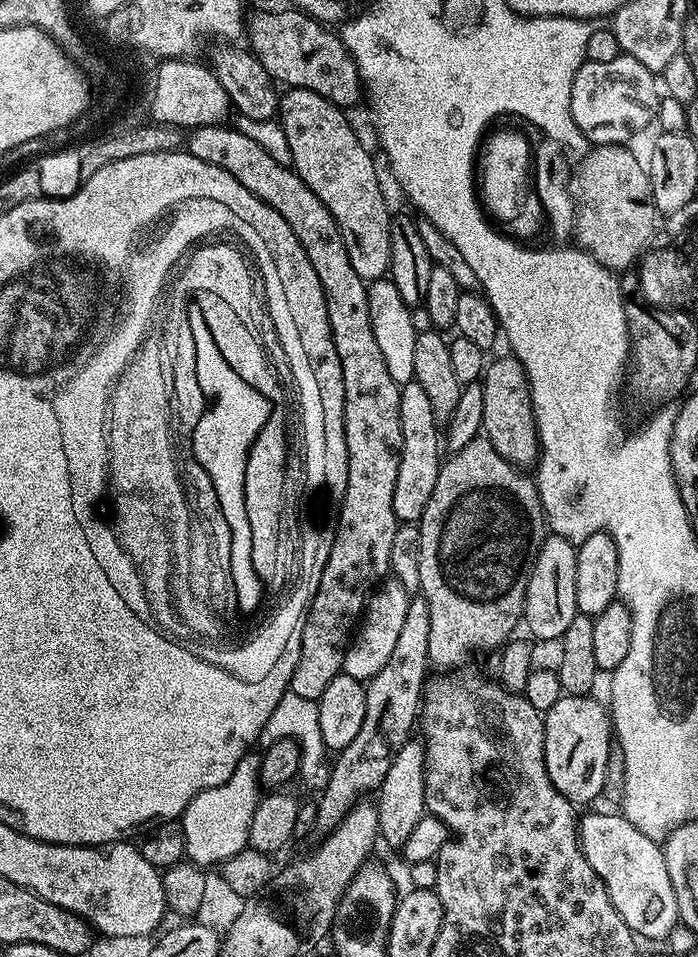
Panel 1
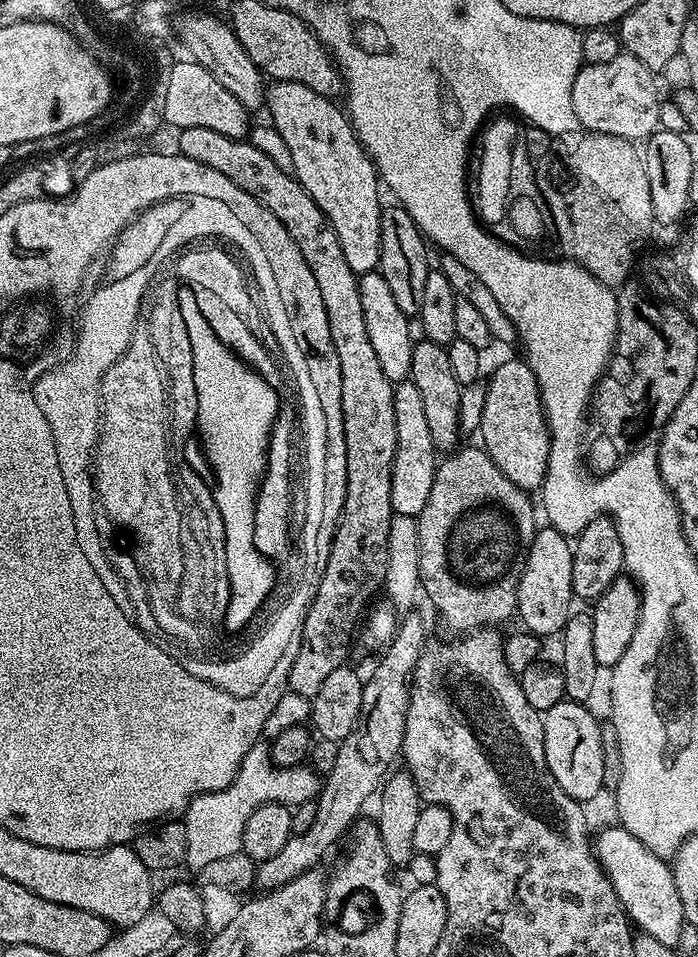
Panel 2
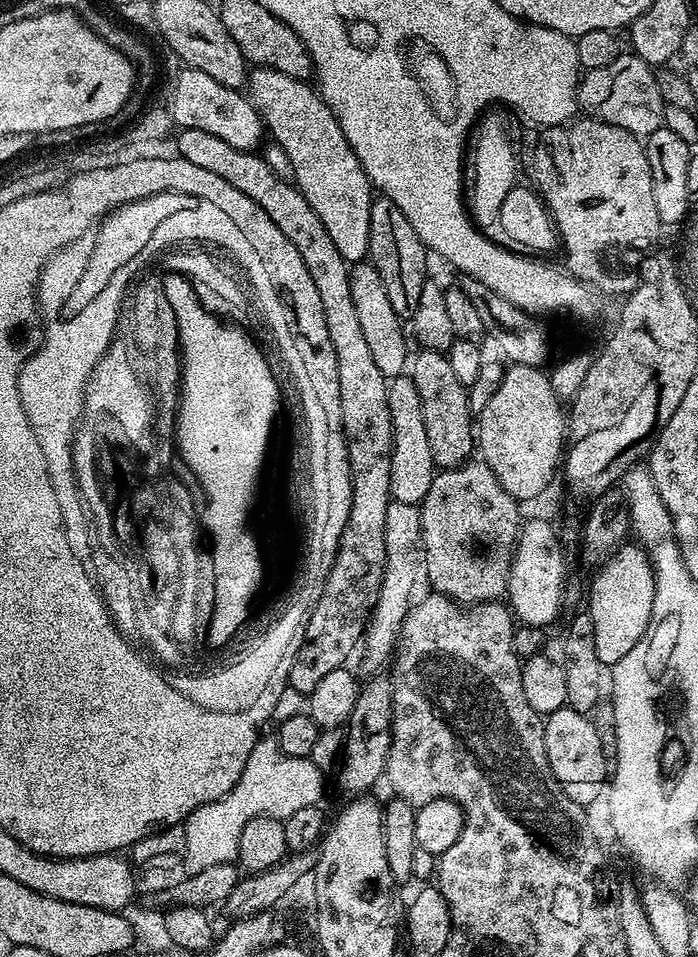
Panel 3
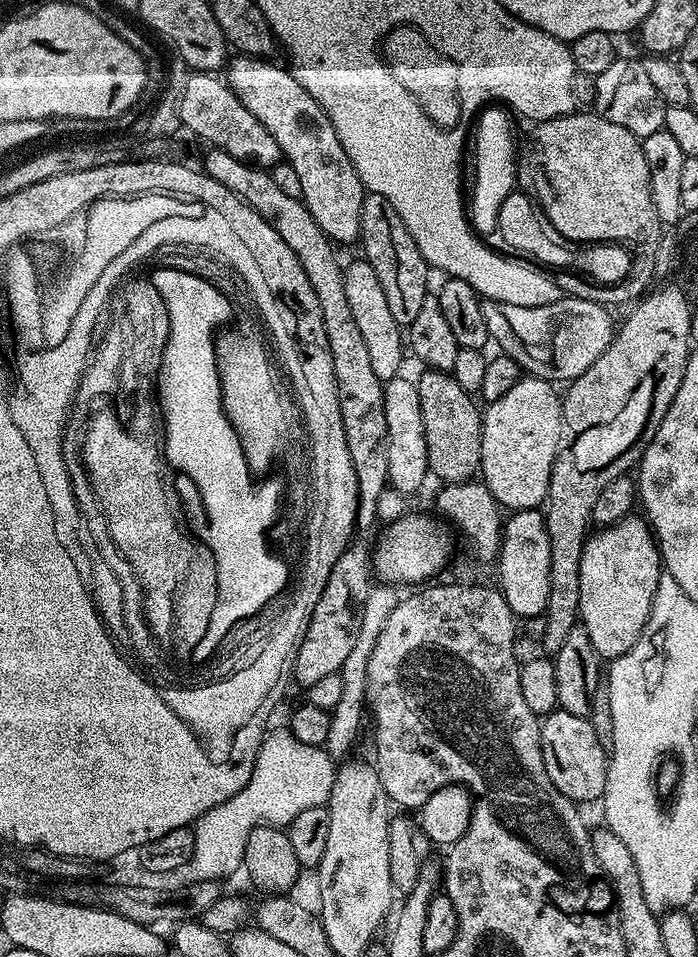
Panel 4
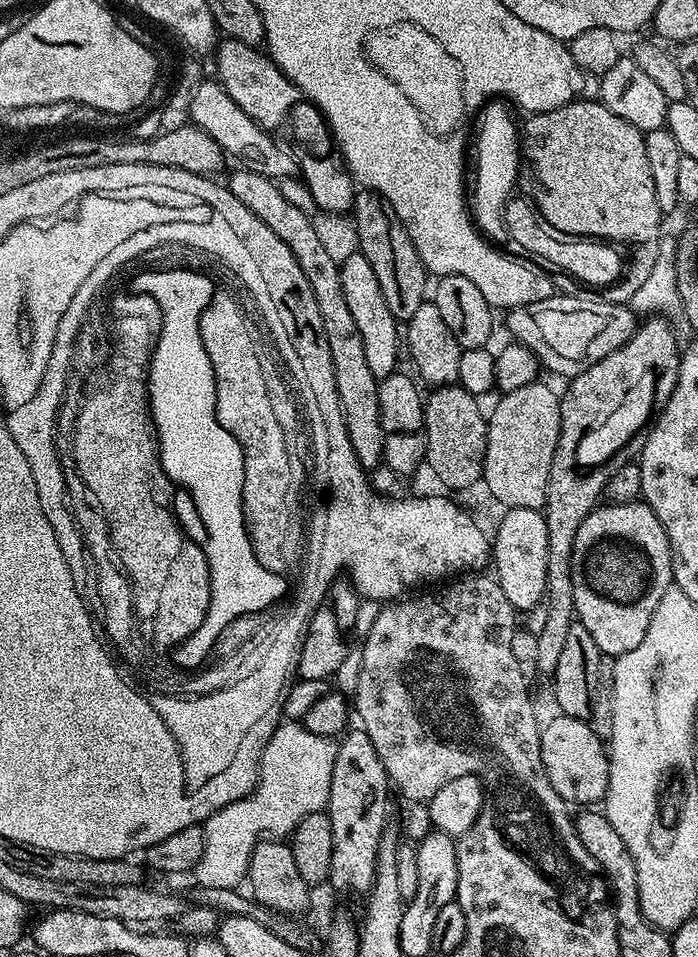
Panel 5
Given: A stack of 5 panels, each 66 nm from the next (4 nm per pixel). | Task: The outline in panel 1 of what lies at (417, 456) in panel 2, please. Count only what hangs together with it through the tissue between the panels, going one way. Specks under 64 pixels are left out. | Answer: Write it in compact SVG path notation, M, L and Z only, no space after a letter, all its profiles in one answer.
M416 380L400 385L398 418L402 418L402 450L398 462L398 479L394 481L394 514L401 525L415 525L434 494L442 463L442 432L434 418L430 397L422 391Z

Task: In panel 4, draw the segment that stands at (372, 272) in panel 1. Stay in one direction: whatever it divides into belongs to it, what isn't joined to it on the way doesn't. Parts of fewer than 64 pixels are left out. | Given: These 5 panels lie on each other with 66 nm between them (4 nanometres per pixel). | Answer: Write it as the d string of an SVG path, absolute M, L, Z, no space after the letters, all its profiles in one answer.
M233 55L226 65L226 83L234 90L238 102L242 102L242 106L246 106L246 110L250 110L250 114L254 114L254 118L258 118L258 122L262 122L262 126L266 126L266 130L274 134L274 142L278 142L281 157L298 174L302 185L300 199L329 240L337 245L348 244L351 240L352 243L359 241L360 214L366 189L358 178L358 170L354 170L350 158L346 158L346 150L342 150L342 142L338 142L338 134L334 134L334 126L328 120L328 115L321 110L320 103L310 98L306 90L302 90L287 67L279 68L272 62L271 59L259 56Z

